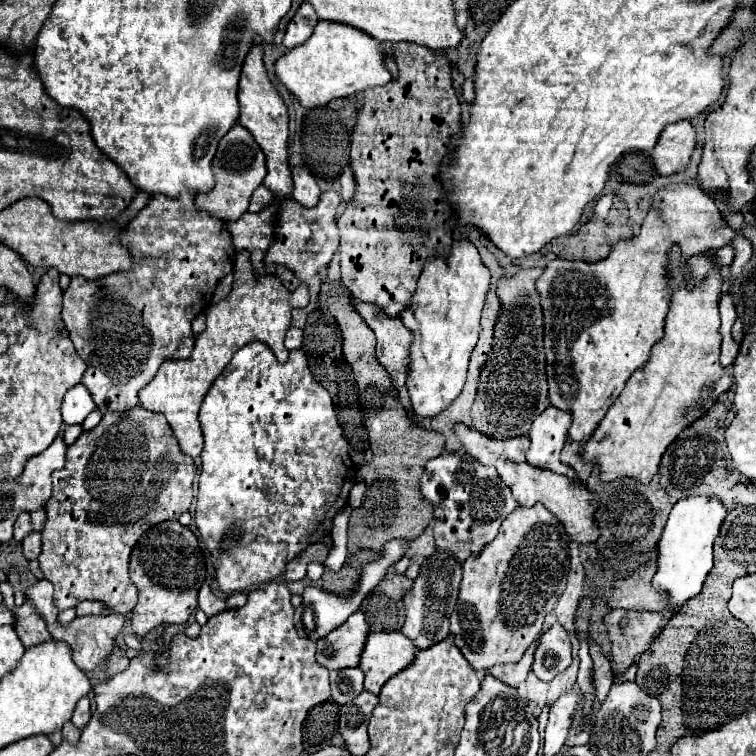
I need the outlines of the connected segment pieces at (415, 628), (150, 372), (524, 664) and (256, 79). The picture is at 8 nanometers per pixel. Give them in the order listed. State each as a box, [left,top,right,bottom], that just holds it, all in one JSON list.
[[403,552,461,650],[61,192,235,412],[483,644,535,688],[239,46,293,200]]

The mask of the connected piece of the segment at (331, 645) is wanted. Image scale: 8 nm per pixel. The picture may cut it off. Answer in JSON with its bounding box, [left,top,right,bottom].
[317,610,369,670]

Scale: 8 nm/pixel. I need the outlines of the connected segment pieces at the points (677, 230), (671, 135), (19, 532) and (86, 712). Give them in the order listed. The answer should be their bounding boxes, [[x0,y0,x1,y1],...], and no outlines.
[[537,184,735,442],[653,120,695,176],[13,512,33,544],[71,698,91,728]]

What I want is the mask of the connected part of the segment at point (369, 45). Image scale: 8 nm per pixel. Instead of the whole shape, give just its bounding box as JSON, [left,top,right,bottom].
[275,20,391,106]

